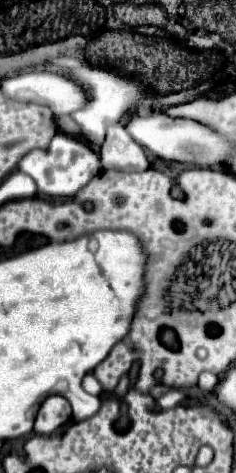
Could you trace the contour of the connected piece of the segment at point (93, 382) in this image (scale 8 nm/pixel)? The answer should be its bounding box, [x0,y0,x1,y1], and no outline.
[82,373,103,396]

